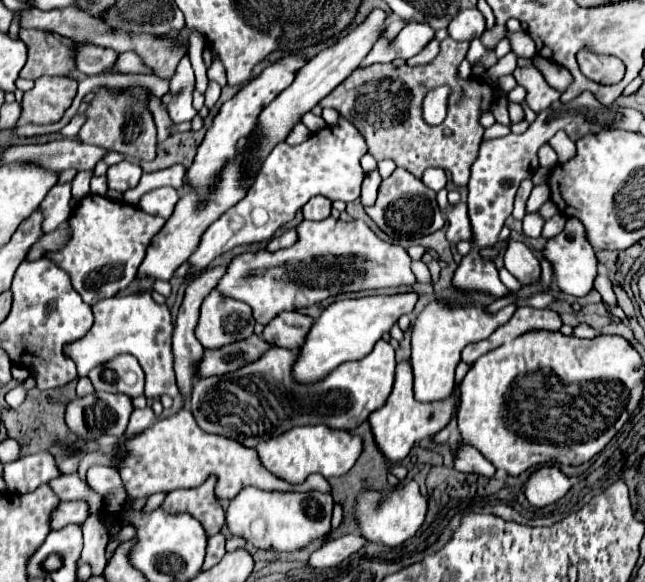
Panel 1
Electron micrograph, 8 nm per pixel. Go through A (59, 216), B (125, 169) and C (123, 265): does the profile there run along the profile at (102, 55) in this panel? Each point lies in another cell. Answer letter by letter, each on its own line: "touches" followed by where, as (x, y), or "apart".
A: apart
B: apart
C: apart

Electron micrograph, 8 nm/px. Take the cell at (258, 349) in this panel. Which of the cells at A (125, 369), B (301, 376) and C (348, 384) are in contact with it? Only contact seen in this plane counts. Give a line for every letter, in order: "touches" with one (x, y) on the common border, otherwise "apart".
A: apart
B: apart
C: touches (236, 369)

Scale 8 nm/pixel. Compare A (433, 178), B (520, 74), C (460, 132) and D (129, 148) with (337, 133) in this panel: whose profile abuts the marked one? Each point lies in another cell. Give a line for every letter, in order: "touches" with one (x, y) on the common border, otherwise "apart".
A: apart
B: apart
C: touches (358, 130)
D: apart

